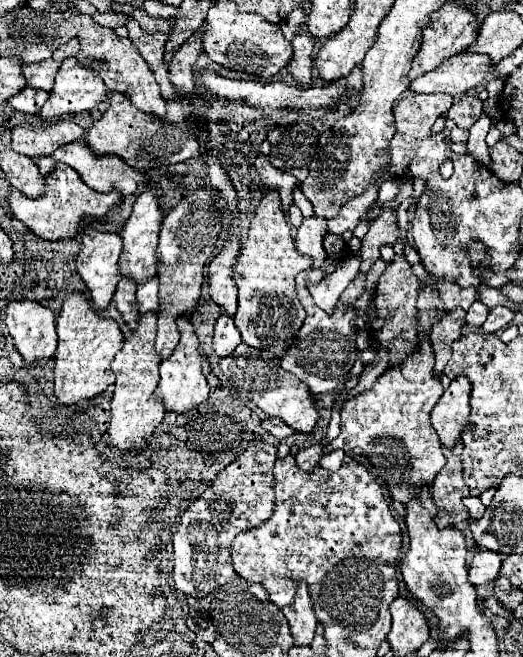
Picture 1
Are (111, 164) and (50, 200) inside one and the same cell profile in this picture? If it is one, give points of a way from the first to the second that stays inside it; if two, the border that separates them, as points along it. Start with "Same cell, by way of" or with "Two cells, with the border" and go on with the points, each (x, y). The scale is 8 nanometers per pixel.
Two cells, with the border (58, 164), (69, 165), (70, 168), (75, 169), (81, 176), (81, 179), (91, 189), (99, 191), (99, 193), (111, 191), (117, 191), (118, 193)

